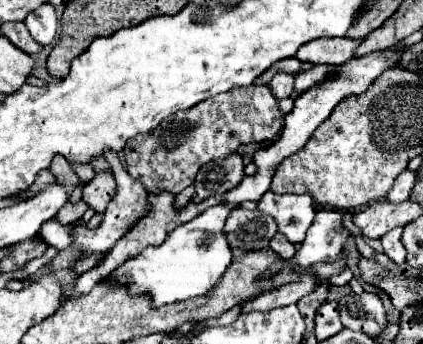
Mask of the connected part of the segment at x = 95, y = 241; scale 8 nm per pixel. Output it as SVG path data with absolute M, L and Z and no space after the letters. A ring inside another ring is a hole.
M106 149L104 151L104 157L106 161L110 163L110 169L116 177L116 183L118 183L118 191L116 191L116 197L110 201L106 213L104 213L104 219L102 223L96 227L96 229L90 229L86 225L74 225L72 229L72 245L76 247L76 257L74 261L80 261L84 257L90 257L90 255L102 255L106 251L110 251L114 247L114 243L132 227L132 223L136 223L136 219L140 219L146 211L146 191L142 187L142 183L138 183L136 179L130 179L128 171L124 169L122 161L120 161L120 155L116 155L114 151Z

